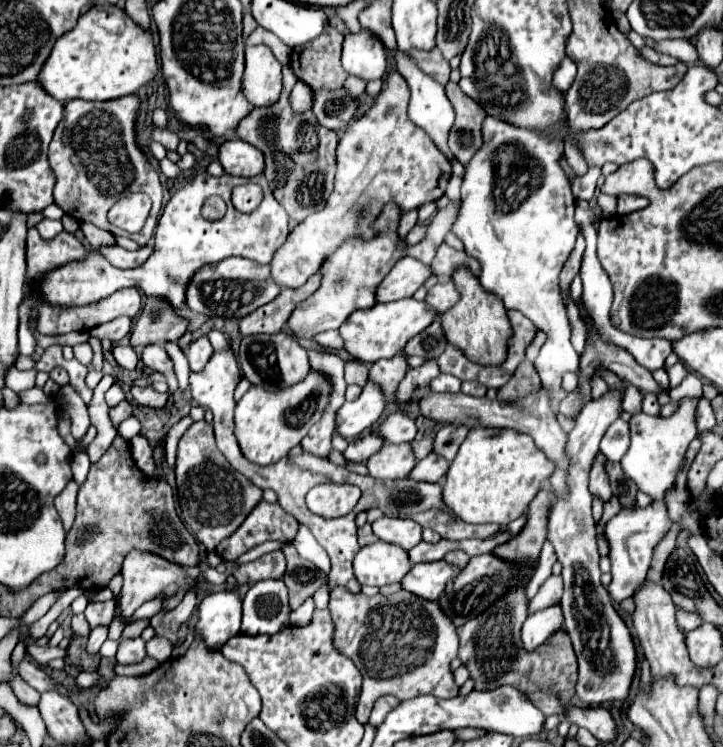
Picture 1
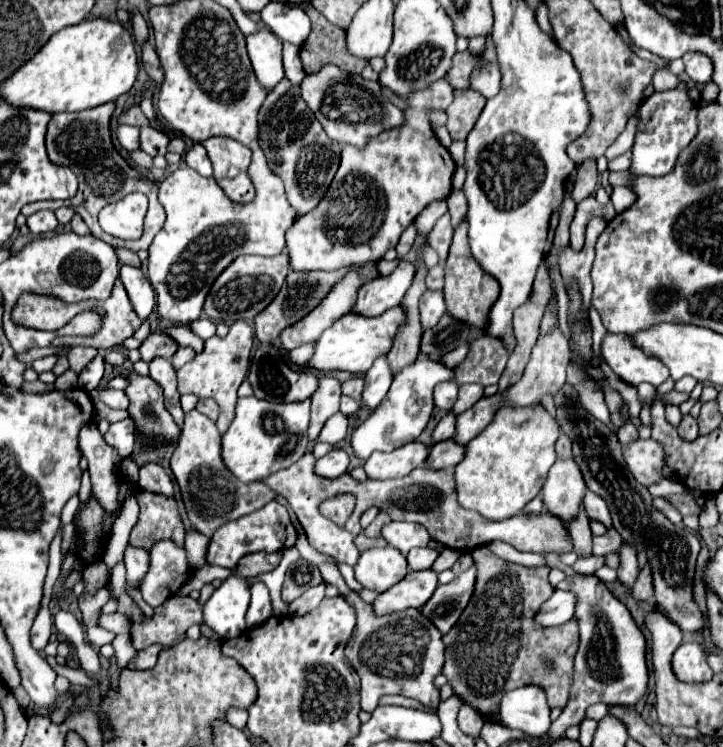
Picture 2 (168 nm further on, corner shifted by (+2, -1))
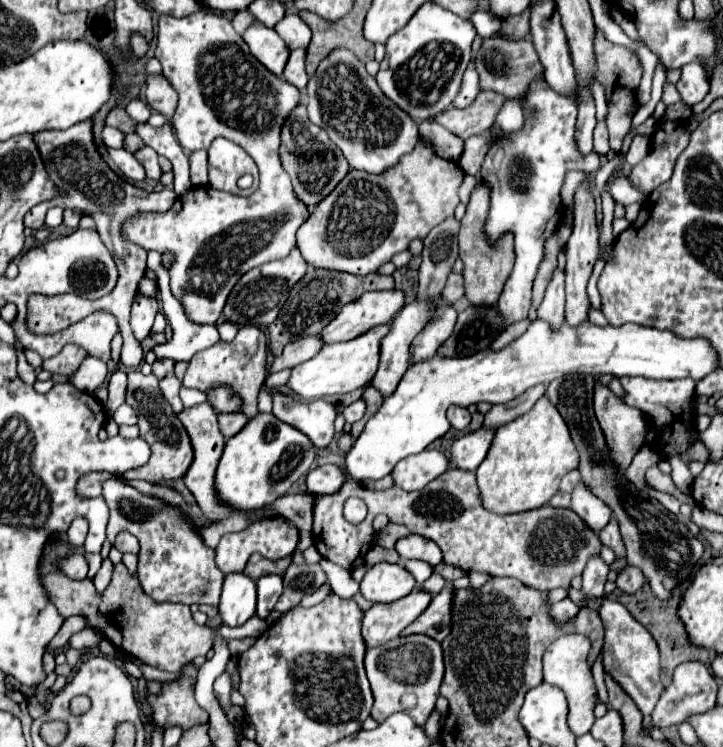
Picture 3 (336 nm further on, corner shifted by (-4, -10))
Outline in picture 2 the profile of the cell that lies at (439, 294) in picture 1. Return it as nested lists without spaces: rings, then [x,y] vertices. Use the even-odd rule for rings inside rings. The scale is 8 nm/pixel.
[[[426,291],[420,299],[420,321],[422,327],[434,327],[436,321],[446,313],[444,293],[442,291]]]

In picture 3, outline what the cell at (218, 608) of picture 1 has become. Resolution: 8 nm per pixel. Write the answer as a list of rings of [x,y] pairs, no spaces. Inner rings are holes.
[[[230,572],[220,596],[220,618],[226,626],[240,626],[256,614],[256,582],[244,572]]]

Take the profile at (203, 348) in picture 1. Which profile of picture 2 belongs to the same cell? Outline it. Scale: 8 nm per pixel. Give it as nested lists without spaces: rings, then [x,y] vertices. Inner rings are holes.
[[[180,325],[180,327],[172,327],[172,329],[162,329],[164,333],[168,333],[178,345],[186,345],[192,347],[196,353],[200,353],[200,349],[204,347],[204,341],[188,327],[188,325]]]

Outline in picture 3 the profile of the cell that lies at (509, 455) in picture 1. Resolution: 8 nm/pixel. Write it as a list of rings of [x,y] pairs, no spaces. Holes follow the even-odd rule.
[[[542,396],[534,408],[518,420],[498,428],[484,462],[476,470],[482,502],[488,510],[498,514],[516,514],[548,504],[558,492],[564,474],[578,468],[580,454],[572,442],[568,424],[560,412]]]

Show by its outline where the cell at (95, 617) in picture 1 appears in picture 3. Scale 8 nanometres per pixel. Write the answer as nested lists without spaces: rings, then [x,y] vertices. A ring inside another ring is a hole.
[[[106,558],[106,560],[102,560],[102,568],[98,570],[98,574],[94,576],[94,586],[98,592],[104,592],[108,588],[110,576],[112,576],[112,562]]]

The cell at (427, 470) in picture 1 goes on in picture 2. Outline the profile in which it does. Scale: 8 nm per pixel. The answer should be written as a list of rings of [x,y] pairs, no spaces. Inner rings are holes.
[[[452,439],[434,443],[430,447],[430,455],[426,459],[426,467],[432,471],[444,471],[444,469],[454,469],[456,463],[464,457],[464,447],[452,443]]]

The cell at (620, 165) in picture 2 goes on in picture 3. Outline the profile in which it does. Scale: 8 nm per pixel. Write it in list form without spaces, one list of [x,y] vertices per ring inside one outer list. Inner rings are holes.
[[[636,136],[626,152],[626,160],[630,166],[636,166],[648,152],[648,136]]]

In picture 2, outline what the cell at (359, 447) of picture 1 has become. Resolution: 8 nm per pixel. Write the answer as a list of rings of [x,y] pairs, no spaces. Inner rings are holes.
[[[332,449],[326,457],[316,461],[316,473],[322,477],[338,477],[346,473],[350,457],[344,449]]]

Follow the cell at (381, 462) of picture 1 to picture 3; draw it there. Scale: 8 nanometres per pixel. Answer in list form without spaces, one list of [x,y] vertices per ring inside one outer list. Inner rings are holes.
[[[426,450],[396,464],[392,476],[398,488],[418,490],[448,470],[448,458],[440,450]]]

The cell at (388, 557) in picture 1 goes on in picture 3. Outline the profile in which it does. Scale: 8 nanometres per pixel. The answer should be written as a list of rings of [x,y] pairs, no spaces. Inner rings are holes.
[[[374,564],[360,584],[360,592],[370,602],[396,602],[416,588],[414,576],[400,564]]]

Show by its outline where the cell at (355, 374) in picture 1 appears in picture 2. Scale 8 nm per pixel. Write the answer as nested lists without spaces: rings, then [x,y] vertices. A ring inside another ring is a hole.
[[[352,377],[348,381],[342,383],[342,393],[344,395],[350,395],[354,399],[360,399],[360,393],[362,393],[362,377]]]

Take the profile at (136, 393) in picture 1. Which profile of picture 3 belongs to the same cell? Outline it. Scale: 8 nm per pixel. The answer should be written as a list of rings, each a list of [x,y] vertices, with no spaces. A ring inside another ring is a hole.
[[[130,370],[128,372],[128,386],[126,386],[126,404],[132,406],[138,414],[138,428],[140,428],[140,438],[144,438],[152,450],[150,460],[142,466],[136,468],[134,472],[126,472],[126,480],[146,480],[150,484],[160,484],[168,480],[178,480],[184,478],[186,470],[190,468],[194,460],[194,450],[190,444],[190,436],[178,416],[172,412],[170,404],[166,404],[158,378],[154,374],[144,376],[140,370]]]

